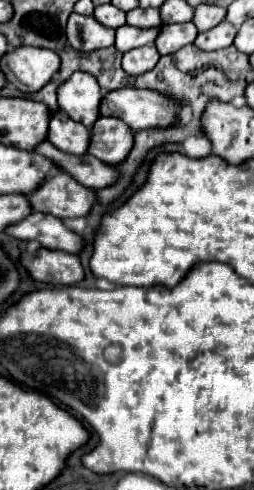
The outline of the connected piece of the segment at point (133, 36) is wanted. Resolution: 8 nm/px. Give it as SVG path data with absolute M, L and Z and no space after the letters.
M122 26L116 30L116 48L120 52L130 52L134 48L146 46L146 44L154 44L156 36L160 34L160 28L134 28L134 26Z

